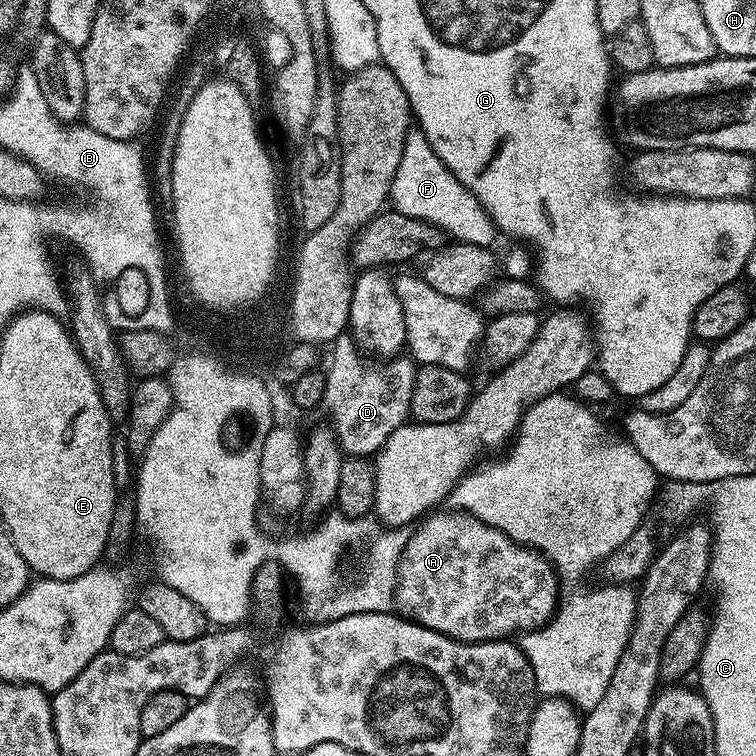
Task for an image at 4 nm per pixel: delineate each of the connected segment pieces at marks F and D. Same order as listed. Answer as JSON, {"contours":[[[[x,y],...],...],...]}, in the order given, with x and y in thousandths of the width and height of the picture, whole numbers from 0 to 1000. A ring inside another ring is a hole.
{"contours":[[[[554,168],[541,169],[537,177],[537,193],[532,193],[532,214],[526,214],[526,230],[521,230],[519,242],[519,257],[516,270],[520,276],[537,288],[557,291],[573,304],[581,304],[589,313],[610,323],[626,323],[639,328],[655,324],[659,303],[651,295],[643,278],[627,262],[601,230],[574,204],[574,193],[563,183],[563,177],[556,173]],[[593,311],[593,312],[591,312]]],[[[460,442],[439,451],[437,464],[439,464],[439,483],[431,487],[429,534],[439,542],[437,560],[444,571],[450,595],[460,603],[496,604],[511,585],[511,579],[516,579],[516,574],[521,574],[521,569],[530,566],[541,554],[552,483],[534,468],[508,475],[493,474],[483,468],[478,458]]]]}

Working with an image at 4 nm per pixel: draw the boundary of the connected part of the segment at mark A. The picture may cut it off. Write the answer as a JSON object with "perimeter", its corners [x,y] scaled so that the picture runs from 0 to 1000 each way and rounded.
{"perimeter":[[[578,680],[570,681],[566,685],[569,688],[562,687],[560,692],[554,694],[557,698],[553,700],[552,704],[546,702],[544,708],[541,708],[540,721],[536,722],[533,730],[530,730],[529,743],[524,747],[524,792],[521,799],[526,806],[529,815],[557,825],[560,831],[567,831],[575,836],[583,836],[586,841],[594,841],[597,847],[611,847],[615,849],[665,847],[676,843],[676,836],[683,836],[681,839],[692,839],[694,836],[716,831],[725,824],[738,803],[734,762],[737,758],[733,755],[731,747],[726,745],[718,734],[710,733],[702,724],[680,718],[675,710],[669,706],[664,706],[657,698],[649,698],[646,693],[636,692],[623,681],[577,681]]]}

